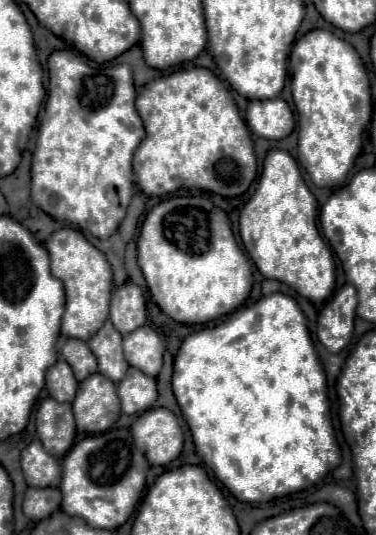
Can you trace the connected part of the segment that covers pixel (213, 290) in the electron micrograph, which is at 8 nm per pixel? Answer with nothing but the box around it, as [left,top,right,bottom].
[138,197,254,325]

